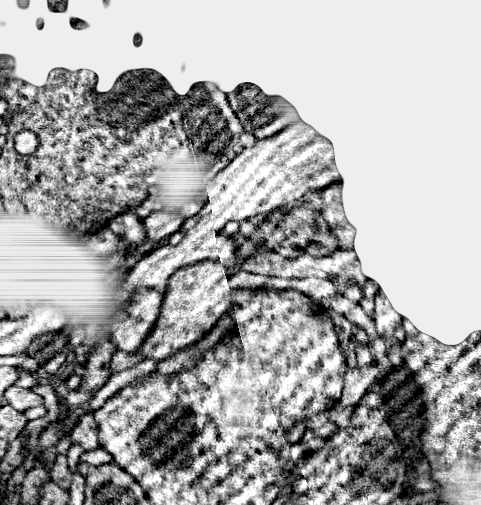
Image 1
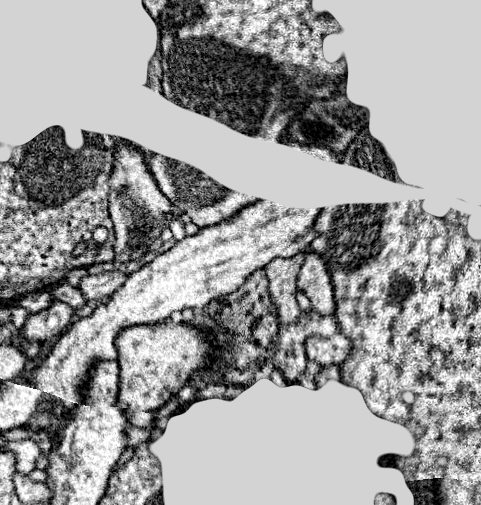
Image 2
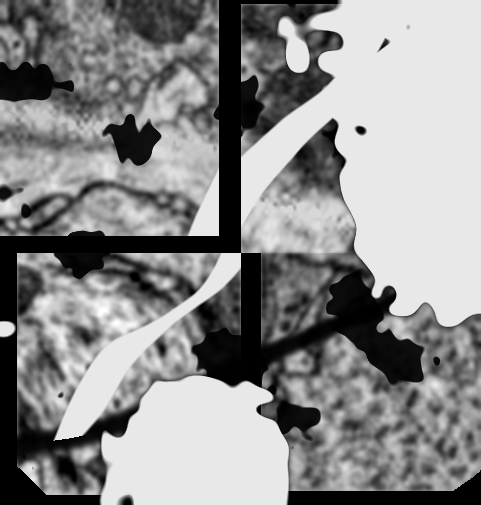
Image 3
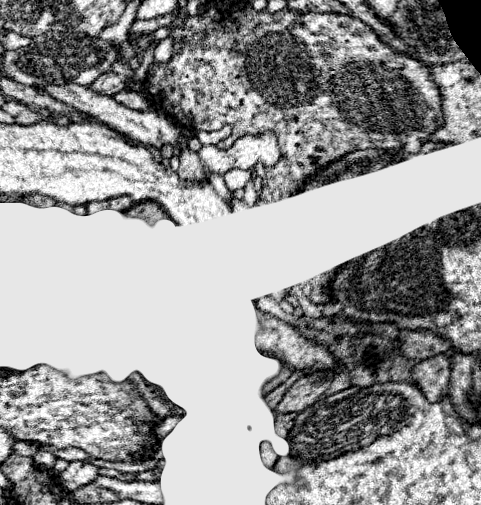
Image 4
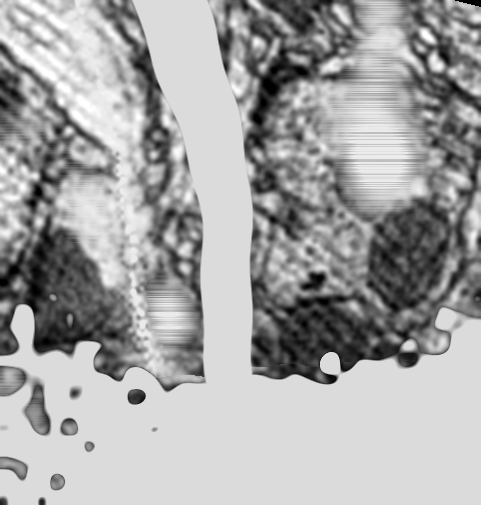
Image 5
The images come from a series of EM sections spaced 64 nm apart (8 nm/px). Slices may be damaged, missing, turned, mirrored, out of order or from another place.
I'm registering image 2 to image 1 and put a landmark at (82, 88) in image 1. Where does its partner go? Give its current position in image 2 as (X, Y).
(8, 180)

